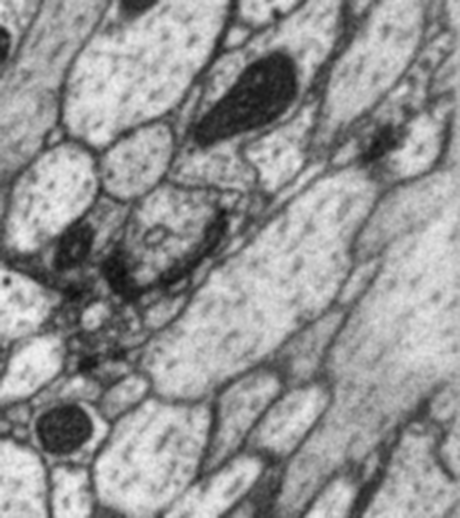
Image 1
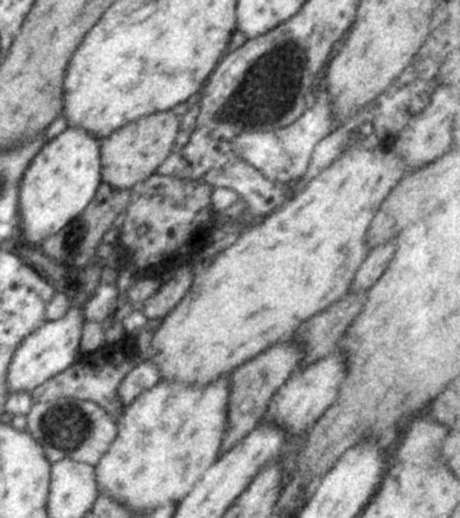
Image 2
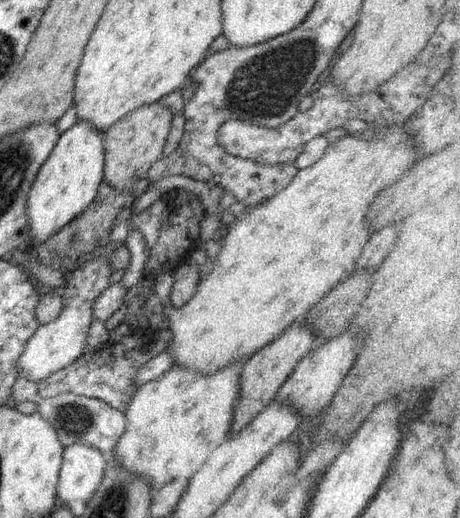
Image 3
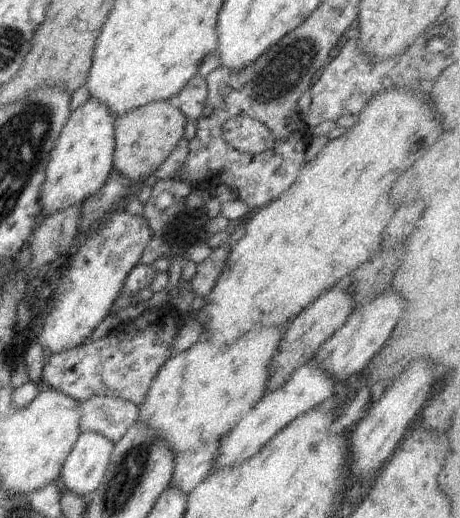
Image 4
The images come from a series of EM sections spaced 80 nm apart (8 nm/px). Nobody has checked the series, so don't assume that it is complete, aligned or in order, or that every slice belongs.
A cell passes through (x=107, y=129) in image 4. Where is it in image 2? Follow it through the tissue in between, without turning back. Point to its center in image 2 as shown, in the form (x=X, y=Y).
(x=66, y=176)

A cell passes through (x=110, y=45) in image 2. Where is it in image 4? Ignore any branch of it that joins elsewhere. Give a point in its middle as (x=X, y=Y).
(x=152, y=45)

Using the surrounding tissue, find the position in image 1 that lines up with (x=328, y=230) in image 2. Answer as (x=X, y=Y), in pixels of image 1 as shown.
(x=322, y=227)

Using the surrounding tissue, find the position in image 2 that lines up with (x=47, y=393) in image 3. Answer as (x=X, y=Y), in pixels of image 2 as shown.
(x=46, y=394)

